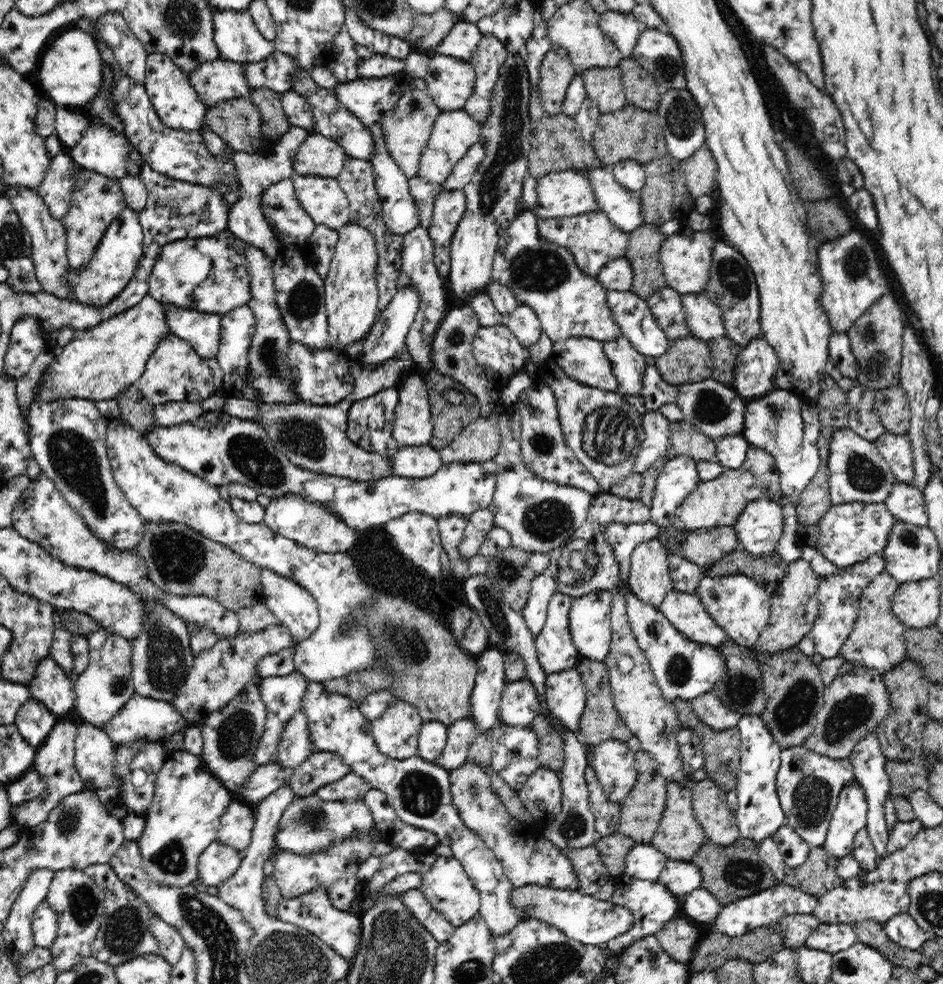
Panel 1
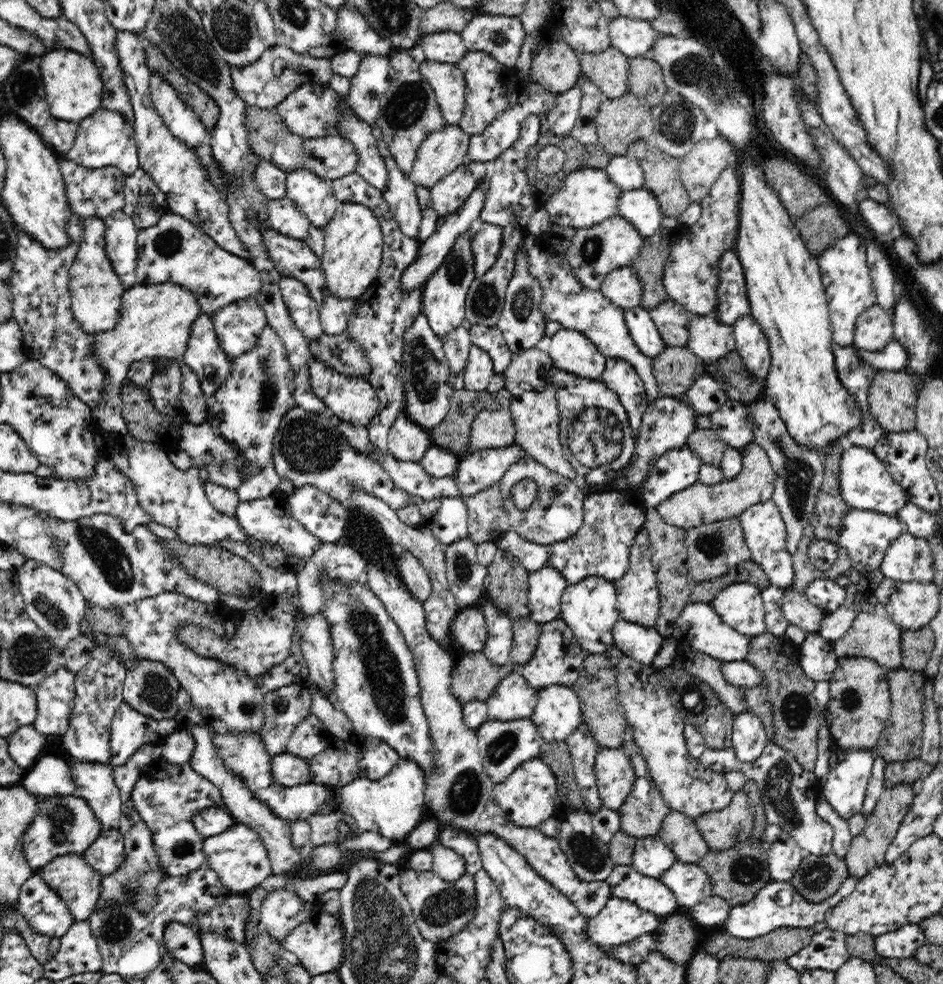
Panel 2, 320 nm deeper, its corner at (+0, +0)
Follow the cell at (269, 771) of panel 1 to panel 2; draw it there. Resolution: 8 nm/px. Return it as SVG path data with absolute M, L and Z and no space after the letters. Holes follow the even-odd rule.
M288 752L273 755L271 769L274 782L284 787L312 783L309 760Z

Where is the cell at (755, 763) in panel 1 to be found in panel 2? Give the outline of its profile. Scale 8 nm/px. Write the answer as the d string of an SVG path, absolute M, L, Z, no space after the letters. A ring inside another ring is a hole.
M748 710L734 716L731 733L735 755L744 762L756 760L768 745L762 719Z

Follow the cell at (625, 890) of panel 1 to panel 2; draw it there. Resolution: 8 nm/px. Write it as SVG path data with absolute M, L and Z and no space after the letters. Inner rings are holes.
M631 864L626 866L616 865L605 881L609 884L611 896L635 902L640 908L658 916L665 918L676 914L679 908L675 894L659 878L640 874Z

